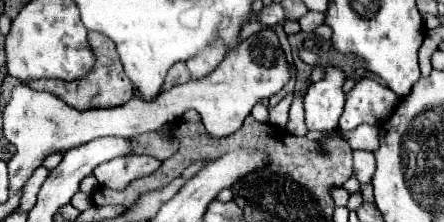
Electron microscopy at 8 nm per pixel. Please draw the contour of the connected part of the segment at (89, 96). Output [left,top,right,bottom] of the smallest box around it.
[31,31,135,109]

